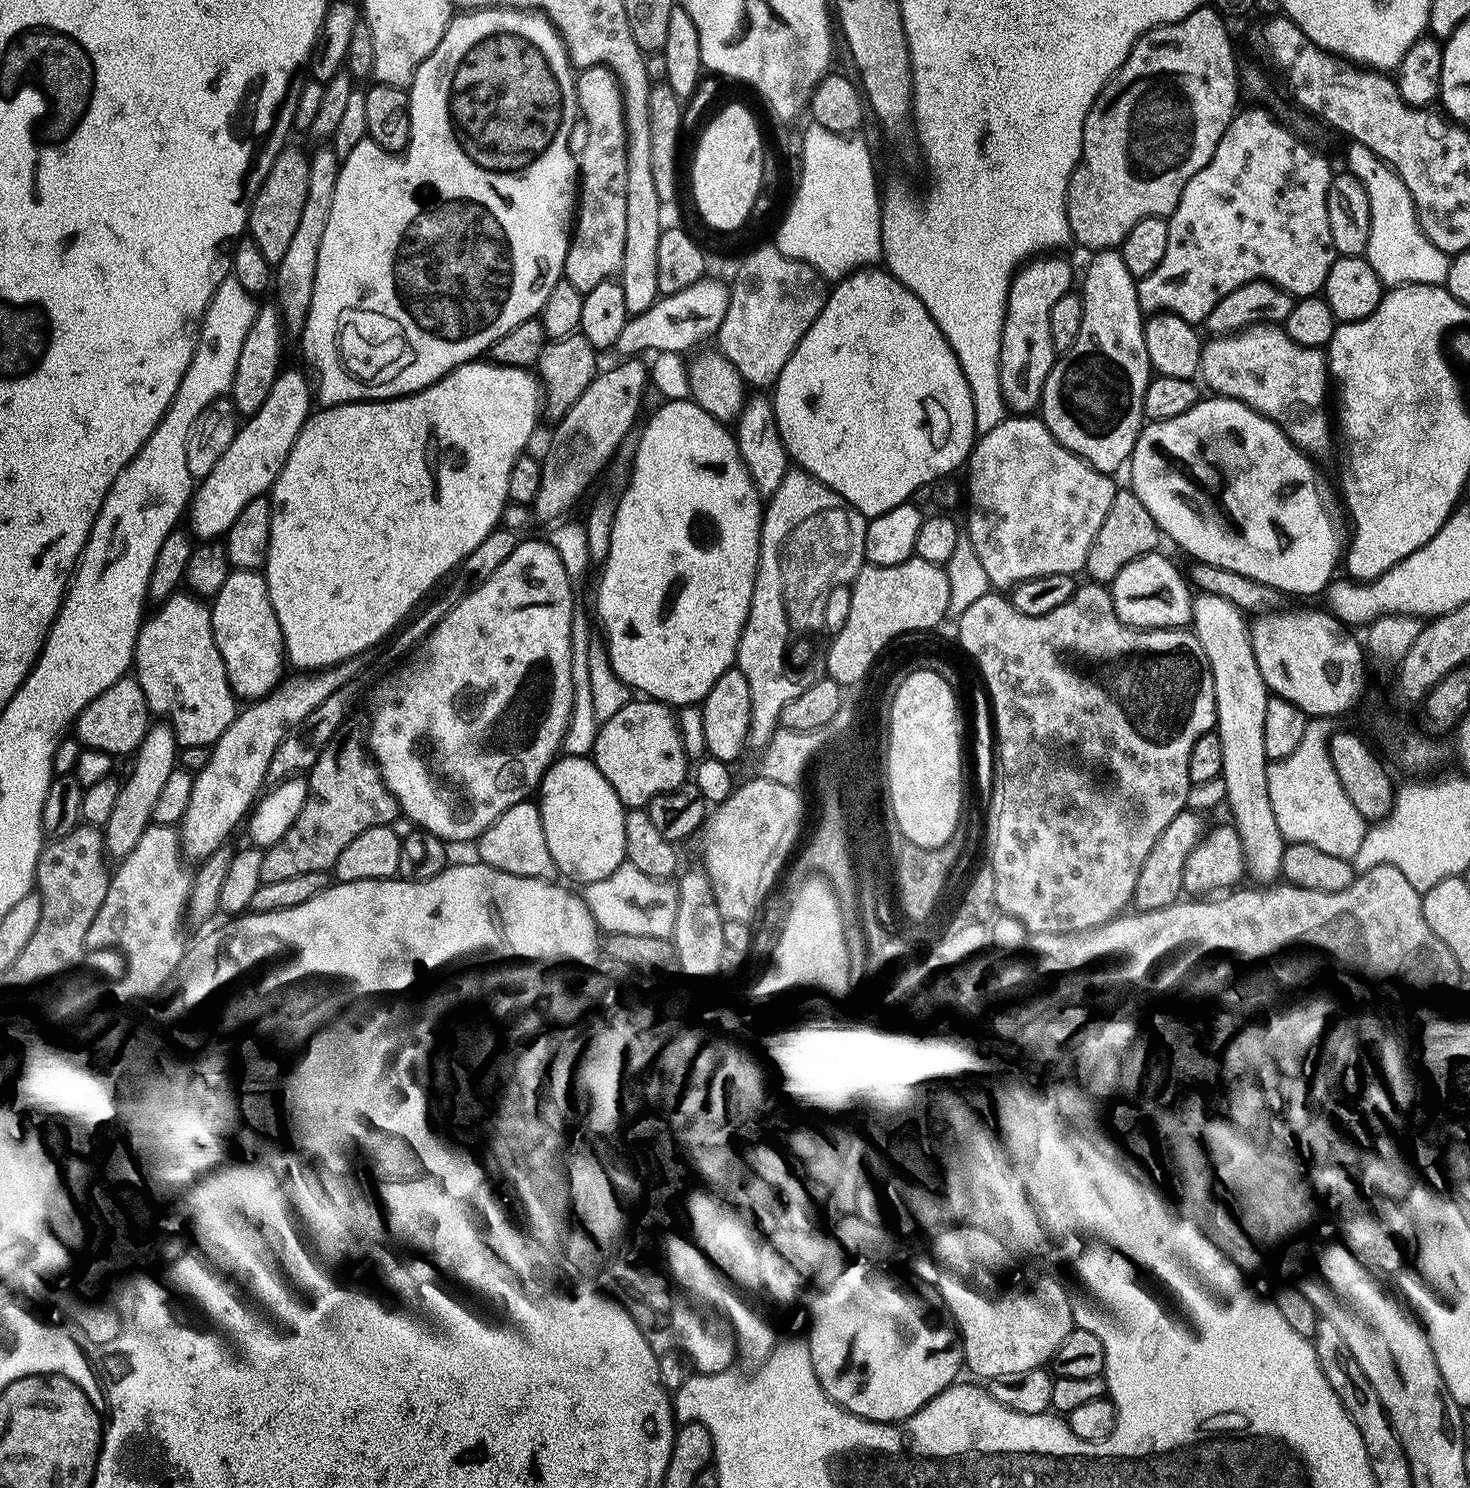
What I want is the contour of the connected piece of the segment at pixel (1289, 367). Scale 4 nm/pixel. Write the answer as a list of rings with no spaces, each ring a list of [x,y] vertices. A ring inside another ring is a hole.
[[[1255,323],[1251,327],[1245,328],[1243,331],[1233,332],[1231,335],[1217,335],[1212,341],[1205,343],[1200,349],[1200,371],[1199,375],[1204,376],[1206,383],[1212,387],[1213,393],[1228,396],[1231,400],[1242,402],[1246,406],[1250,406],[1255,412],[1262,413],[1266,418],[1270,418],[1276,425],[1288,435],[1303,452],[1307,452],[1313,458],[1324,456],[1332,448],[1332,432],[1334,436],[1334,424],[1328,421],[1328,412],[1324,409],[1324,399],[1328,396],[1328,384],[1330,388],[1330,373],[1328,371],[1328,358],[1321,349],[1307,348],[1300,346],[1298,342],[1294,342],[1284,331],[1283,327],[1277,326],[1275,323]]]

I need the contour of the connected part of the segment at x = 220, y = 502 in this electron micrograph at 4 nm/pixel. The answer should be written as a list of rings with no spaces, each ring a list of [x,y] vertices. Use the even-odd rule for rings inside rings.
[[[296,368],[289,372],[288,369],[281,371],[270,390],[270,398],[262,402],[262,410],[247,417],[237,427],[234,442],[226,446],[226,454],[218,458],[214,470],[210,470],[207,478],[199,481],[195,489],[190,501],[191,531],[197,537],[200,535],[201,541],[223,537],[230,530],[230,526],[234,526],[234,518],[242,514],[246,502],[265,495],[271,489],[310,415],[313,407],[311,404],[314,404],[314,400],[310,395],[307,378]]]

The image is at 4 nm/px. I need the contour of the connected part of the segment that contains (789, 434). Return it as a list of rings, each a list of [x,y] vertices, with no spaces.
[[[869,266],[854,271],[829,291],[828,299],[825,300],[824,308],[818,314],[818,318],[812,323],[810,330],[806,330],[802,342],[798,342],[794,354],[790,354],[790,362],[782,366],[782,374],[774,385],[776,396],[771,397],[772,409],[776,411],[776,425],[789,457],[804,471],[818,478],[818,482],[833,488],[838,495],[846,498],[846,502],[856,507],[866,518],[873,518],[894,510],[899,504],[911,501],[912,495],[919,488],[924,488],[927,484],[950,475],[955,468],[963,469],[978,439],[976,410],[970,386],[942,330],[938,330],[934,318],[930,318],[924,303],[905,284],[898,282],[887,270],[875,272],[876,270],[875,267]]]

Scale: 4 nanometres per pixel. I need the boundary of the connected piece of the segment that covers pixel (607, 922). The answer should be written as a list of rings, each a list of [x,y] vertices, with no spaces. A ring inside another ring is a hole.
[[[623,863],[606,878],[583,885],[582,895],[597,928],[611,934],[650,934],[671,937],[676,928],[676,884],[642,874],[638,866]]]

